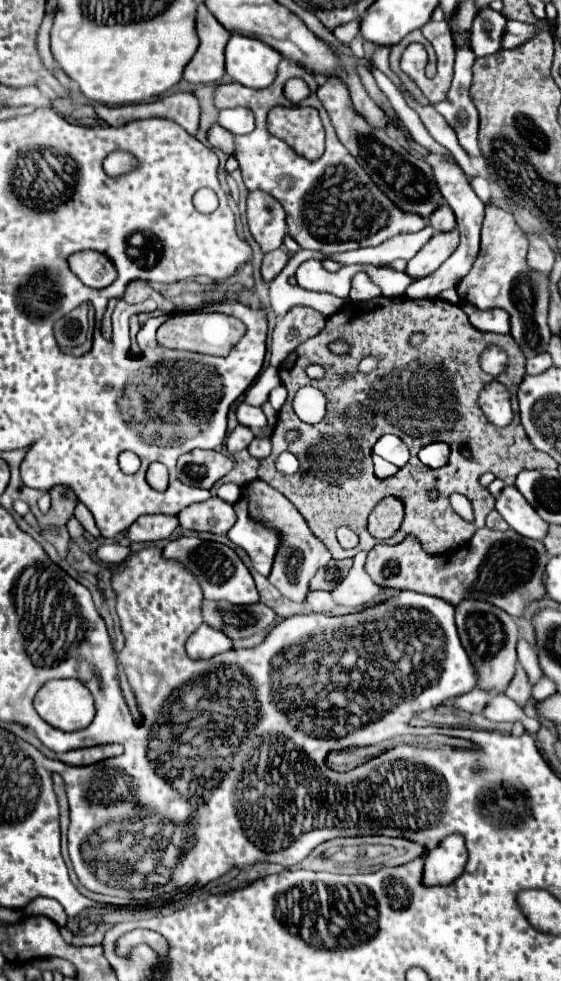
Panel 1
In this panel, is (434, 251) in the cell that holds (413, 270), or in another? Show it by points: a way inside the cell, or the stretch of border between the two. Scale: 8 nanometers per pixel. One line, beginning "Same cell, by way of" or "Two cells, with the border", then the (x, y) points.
Same cell, by way of (425, 258)

